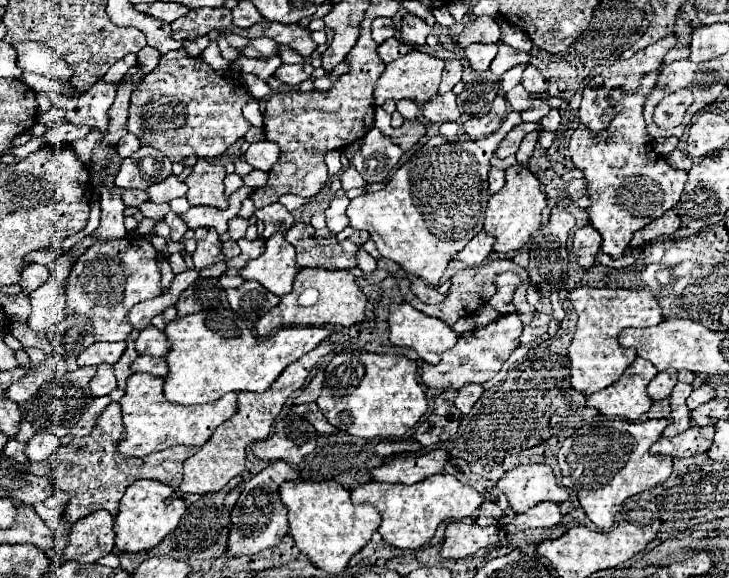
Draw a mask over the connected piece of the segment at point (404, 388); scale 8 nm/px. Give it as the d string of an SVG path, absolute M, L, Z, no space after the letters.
M371 352L335 354L325 368L325 386L317 406L335 428L359 438L401 438L427 412L415 362Z

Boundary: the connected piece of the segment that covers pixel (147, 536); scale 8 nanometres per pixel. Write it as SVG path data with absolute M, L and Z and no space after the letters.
M155 480L133 482L123 494L119 514L115 518L115 528L113 528L117 534L115 546L121 552L143 552L157 546L171 530L175 530L187 506L183 498L169 500L171 496L173 496L173 488L167 484Z

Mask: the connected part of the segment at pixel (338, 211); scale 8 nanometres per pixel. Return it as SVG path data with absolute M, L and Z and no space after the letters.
M339 194L339 196L335 196L331 202L329 202L329 206L327 206L327 210L325 210L325 216L327 216L327 228L331 230L331 232L341 232L343 228L347 228L349 226L349 218L347 218L347 214L345 214L345 208L349 206L349 198L345 196L345 194Z

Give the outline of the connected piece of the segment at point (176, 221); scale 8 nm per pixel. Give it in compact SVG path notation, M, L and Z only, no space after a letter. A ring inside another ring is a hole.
M169 212L169 214L165 216L165 222L167 222L169 228L171 228L171 240L173 240L173 242L181 242L181 240L183 240L183 234L187 232L187 224L185 224L175 212Z

